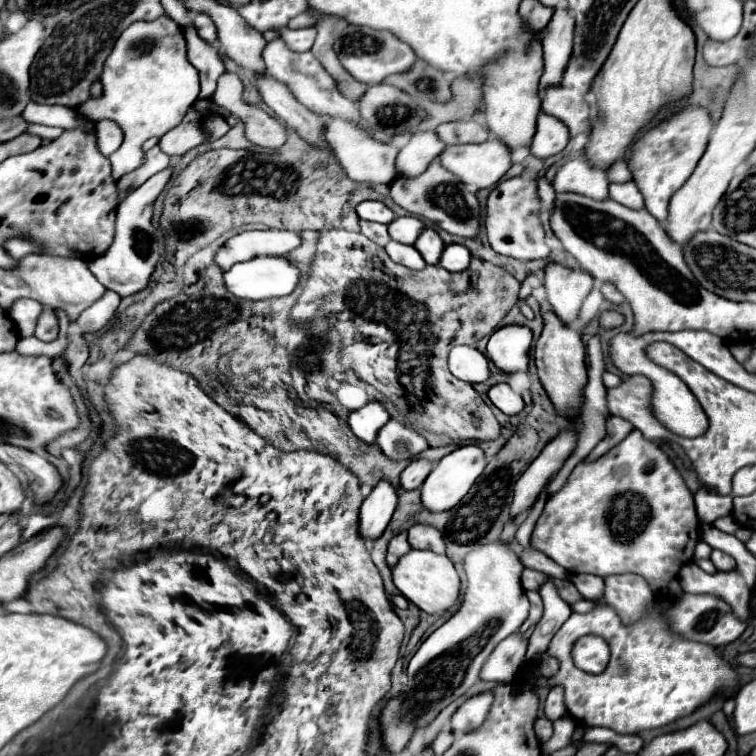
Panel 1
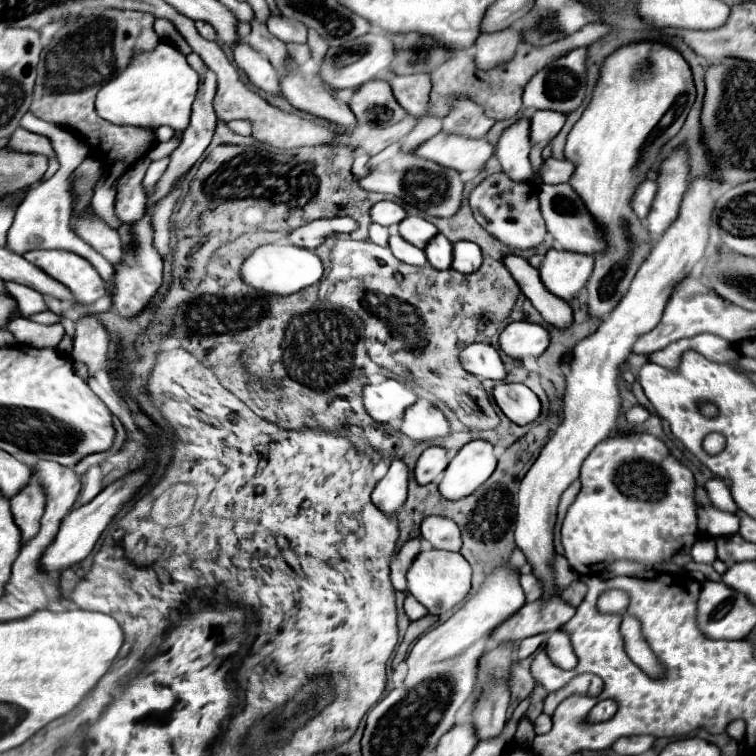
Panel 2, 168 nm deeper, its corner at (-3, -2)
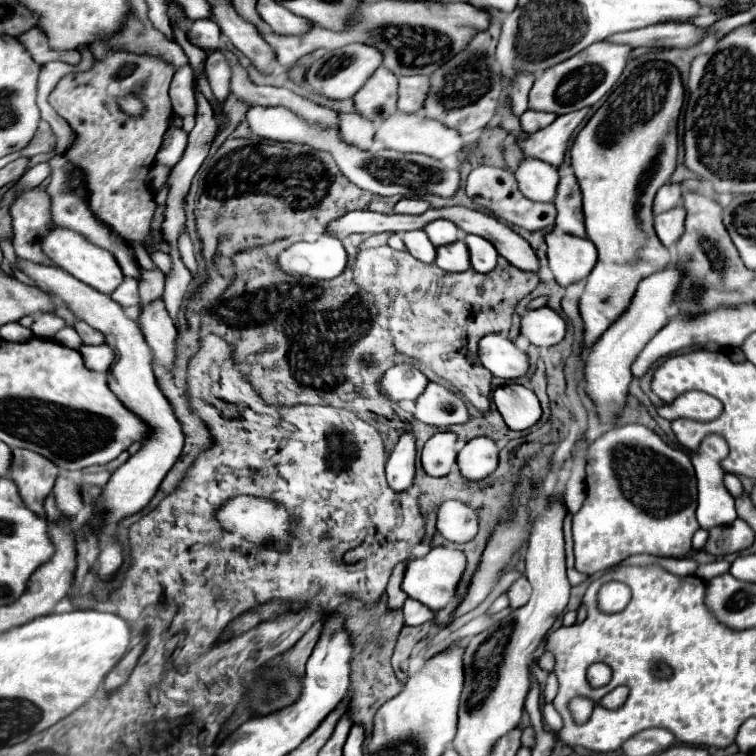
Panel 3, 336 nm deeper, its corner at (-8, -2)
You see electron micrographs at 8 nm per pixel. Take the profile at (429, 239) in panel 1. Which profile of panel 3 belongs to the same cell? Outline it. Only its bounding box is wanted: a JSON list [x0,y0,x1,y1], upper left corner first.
[436,241,472,273]

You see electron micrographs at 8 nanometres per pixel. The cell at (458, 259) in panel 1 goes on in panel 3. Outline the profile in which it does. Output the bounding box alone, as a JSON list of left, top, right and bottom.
[464,235,498,273]

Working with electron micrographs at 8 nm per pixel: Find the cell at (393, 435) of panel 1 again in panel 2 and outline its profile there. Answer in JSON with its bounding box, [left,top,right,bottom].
[399,399,449,443]

